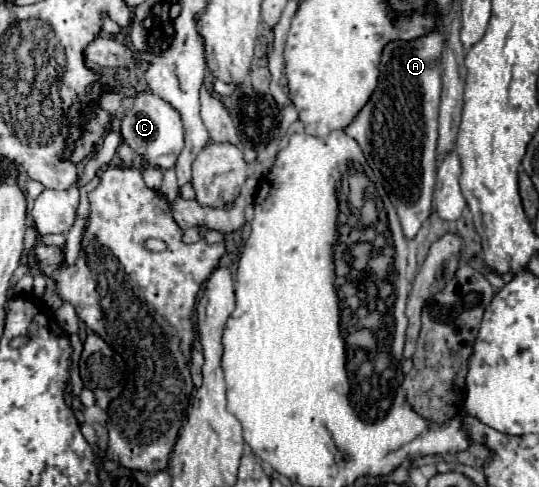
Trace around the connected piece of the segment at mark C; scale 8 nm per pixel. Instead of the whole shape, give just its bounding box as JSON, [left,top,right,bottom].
[120,92,184,170]

